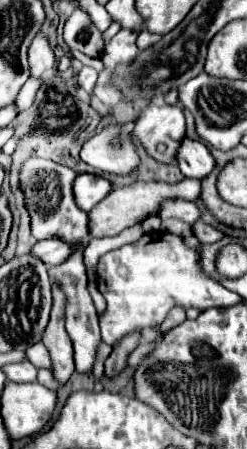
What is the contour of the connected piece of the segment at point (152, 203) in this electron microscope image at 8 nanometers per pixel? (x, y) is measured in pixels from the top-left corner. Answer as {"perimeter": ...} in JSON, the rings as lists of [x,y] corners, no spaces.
{"perimeter":[[[183,179],[175,185],[169,185],[169,183],[161,183],[161,181],[135,181],[131,185],[125,185],[125,187],[117,187],[113,189],[91,213],[89,213],[89,233],[93,237],[111,237],[111,235],[117,235],[121,233],[123,229],[127,227],[133,227],[137,223],[141,223],[143,219],[147,219],[149,215],[157,213],[159,211],[159,205],[165,201],[165,199],[171,199],[171,197],[177,197],[177,199],[185,199],[185,201],[197,201],[201,195],[201,181],[197,179]]]}

